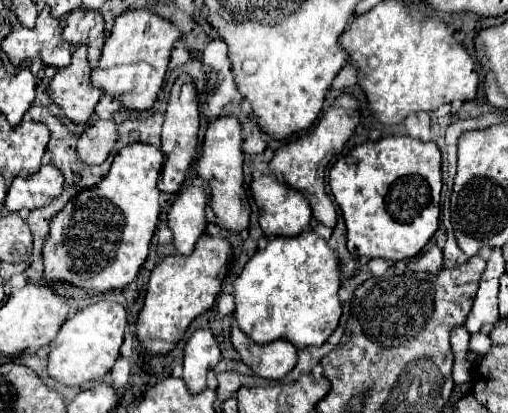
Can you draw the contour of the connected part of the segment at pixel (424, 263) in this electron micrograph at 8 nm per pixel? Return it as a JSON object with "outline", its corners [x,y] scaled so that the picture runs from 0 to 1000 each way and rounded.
{"outline":[[[854,591],[846,596],[831,620],[815,625],[803,639],[807,654],[827,654],[827,659],[862,659],[870,649],[870,605]]]}

